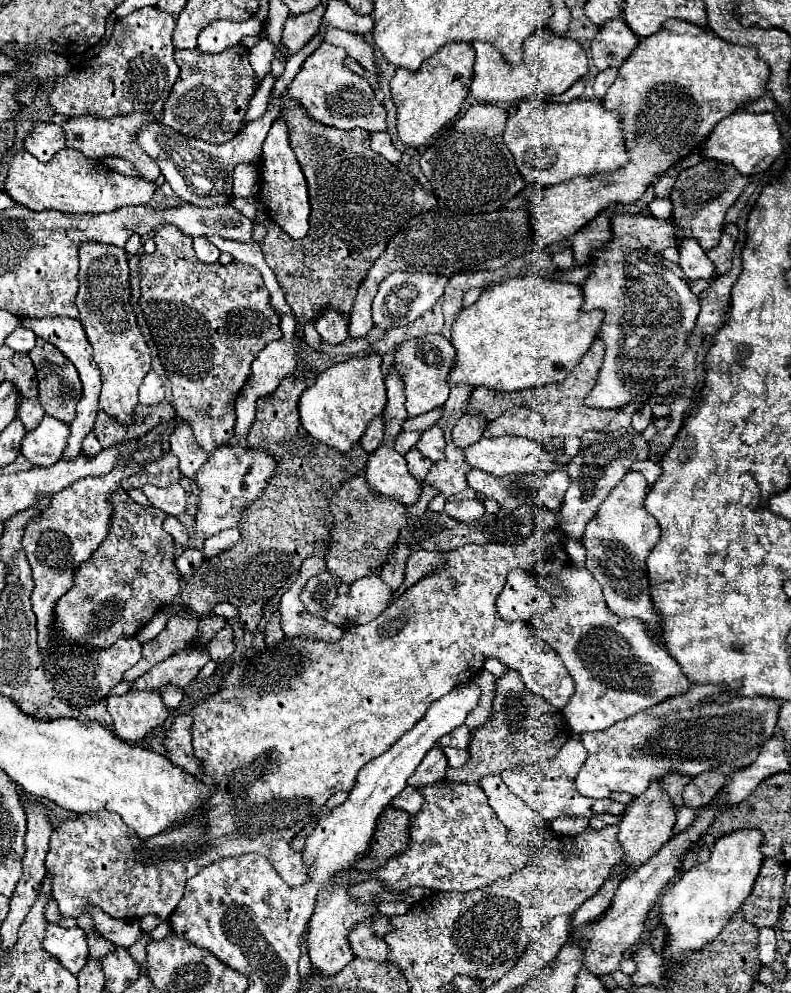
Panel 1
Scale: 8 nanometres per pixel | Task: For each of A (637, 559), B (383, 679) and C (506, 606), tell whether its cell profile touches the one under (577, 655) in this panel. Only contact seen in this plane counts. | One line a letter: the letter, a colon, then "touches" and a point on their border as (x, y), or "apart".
A: touches (615, 613)
B: touches (559, 658)
C: touches (547, 596)

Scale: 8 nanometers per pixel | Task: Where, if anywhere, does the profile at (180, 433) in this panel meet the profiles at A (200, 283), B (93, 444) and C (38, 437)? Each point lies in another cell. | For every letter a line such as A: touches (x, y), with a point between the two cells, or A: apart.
A: touches (195, 437)
B: apart
C: apart

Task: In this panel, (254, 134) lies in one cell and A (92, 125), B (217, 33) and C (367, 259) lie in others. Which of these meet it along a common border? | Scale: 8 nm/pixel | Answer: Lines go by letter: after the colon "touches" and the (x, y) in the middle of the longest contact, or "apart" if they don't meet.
A: touches (142, 149)
B: apart
C: touches (279, 104)

